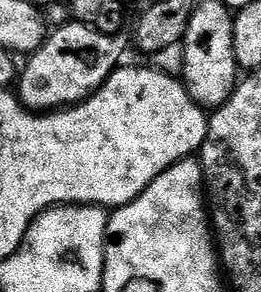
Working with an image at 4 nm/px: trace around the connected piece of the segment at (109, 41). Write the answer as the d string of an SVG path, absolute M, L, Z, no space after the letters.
M78 23L54 30L43 46L26 58L27 66L22 66L17 77L19 100L32 111L58 111L86 101L120 68L123 39Z

